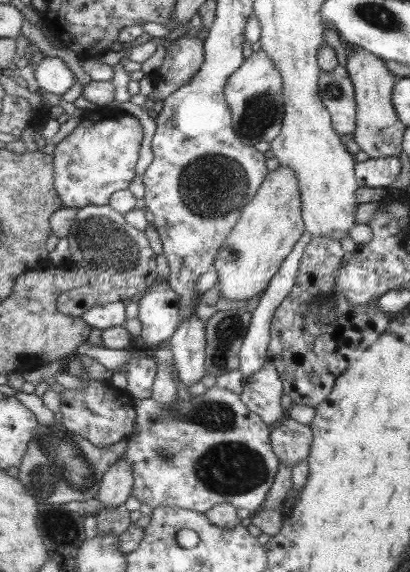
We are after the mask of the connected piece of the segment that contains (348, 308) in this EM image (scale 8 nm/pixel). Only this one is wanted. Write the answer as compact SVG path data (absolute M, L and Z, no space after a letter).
M326 236L312 237L300 258L300 266L286 298L280 302L269 326L267 360L304 360L322 362L314 366L276 364L282 380L283 394L294 404L310 407L319 405L335 386L336 377L348 368L350 362L370 346L388 326L390 316L376 311L375 302L357 306L335 292L336 270L348 256L338 241Z

